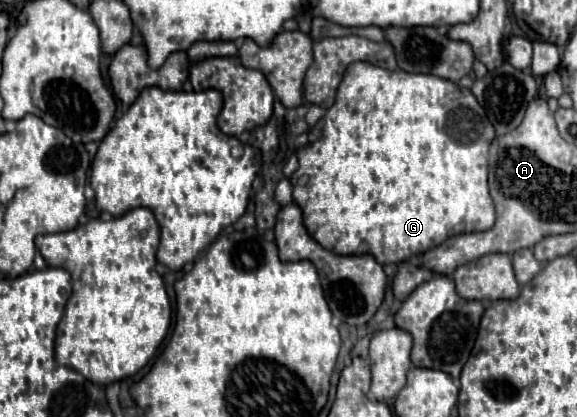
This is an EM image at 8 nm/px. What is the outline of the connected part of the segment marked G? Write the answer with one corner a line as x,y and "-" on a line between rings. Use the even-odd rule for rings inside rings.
352,63
344,73
344,79
336,93
336,103
326,111
326,115
310,129
308,143
298,151
298,169
292,173
290,181
296,193
294,201
302,209
304,227
310,237
314,237
324,249
338,255
372,255
380,265
386,263
402,263
414,255
420,255
432,247
438,247
452,235
488,231
494,225
494,203
488,193
488,149
494,139
494,127
488,123
484,109
478,105
476,97
468,89
460,89
456,83
422,73
406,73
406,71
388,71
374,67
370,63

